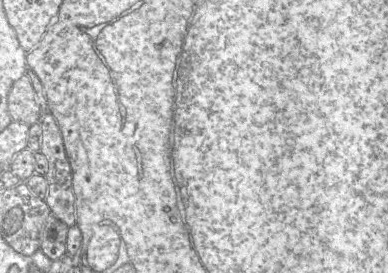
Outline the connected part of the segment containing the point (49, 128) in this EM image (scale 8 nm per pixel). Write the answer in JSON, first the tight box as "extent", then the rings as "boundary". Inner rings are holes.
{"extent":[40,112,76,227],"boundary":[[[48,112],[41,120],[40,151],[47,160],[48,193],[44,199],[51,214],[68,227],[76,224],[76,202],[73,192],[73,173],[67,157],[59,126]]]}

